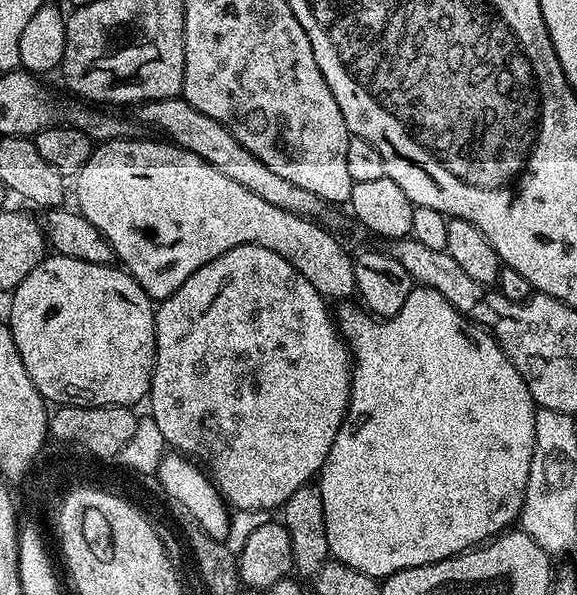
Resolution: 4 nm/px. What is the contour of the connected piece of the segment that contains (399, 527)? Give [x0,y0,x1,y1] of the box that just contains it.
[319,287,536,579]

